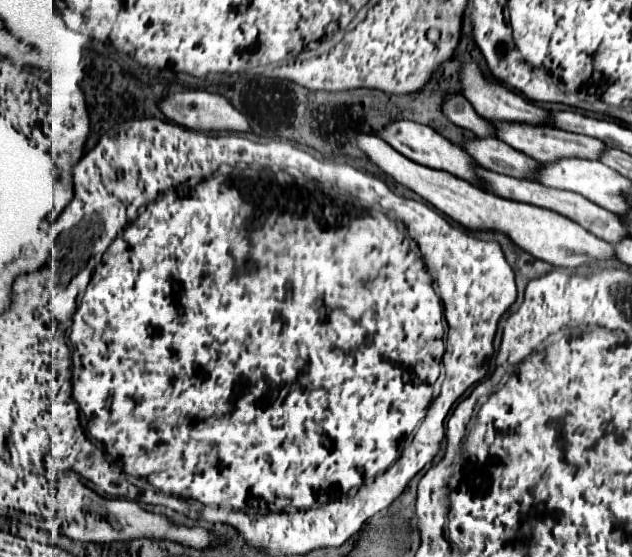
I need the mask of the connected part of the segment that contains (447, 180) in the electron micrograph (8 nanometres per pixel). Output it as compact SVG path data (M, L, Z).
M361 133L357 139L357 147L385 175L389 175L403 187L411 189L413 193L423 197L429 205L433 205L437 211L441 211L443 215L451 217L453 221L461 223L467 229L497 229L497 231L505 233L507 237L511 237L511 241L515 245L519 245L523 251L527 251L533 257L547 261L555 267L575 269L575 267L589 265L595 261L615 259L615 251L613 251L611 243L595 237L593 233L589 233L587 229L577 225L575 221L569 221L567 217L563 217L555 211L541 209L541 207L535 207L529 203L501 199L501 197L495 197L493 193L485 193L483 189L477 189L469 181L459 179L447 171L437 171L437 169L431 169L425 165L417 165L411 159L403 157L399 151L391 149L391 145L385 145L385 141L381 141L375 135Z

